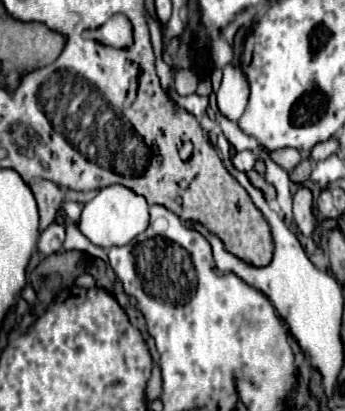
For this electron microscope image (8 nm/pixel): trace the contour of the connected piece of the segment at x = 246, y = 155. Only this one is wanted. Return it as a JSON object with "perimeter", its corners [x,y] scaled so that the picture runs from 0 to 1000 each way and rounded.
{"perimeter":[[[710,365],[710,370],[681,375],[670,394],[675,394],[675,404],[681,404],[687,414],[699,414],[699,418],[722,418],[722,414],[733,409],[733,399],[739,399],[739,375],[733,375],[728,365]]]}

